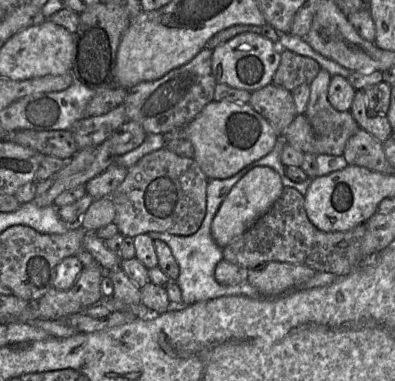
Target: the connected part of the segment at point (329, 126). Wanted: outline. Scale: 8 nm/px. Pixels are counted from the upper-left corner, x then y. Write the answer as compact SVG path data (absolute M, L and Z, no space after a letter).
M321 69L310 83L310 97L305 111L318 154L341 156L348 140L360 129L349 111L340 112L327 99L331 75Z

